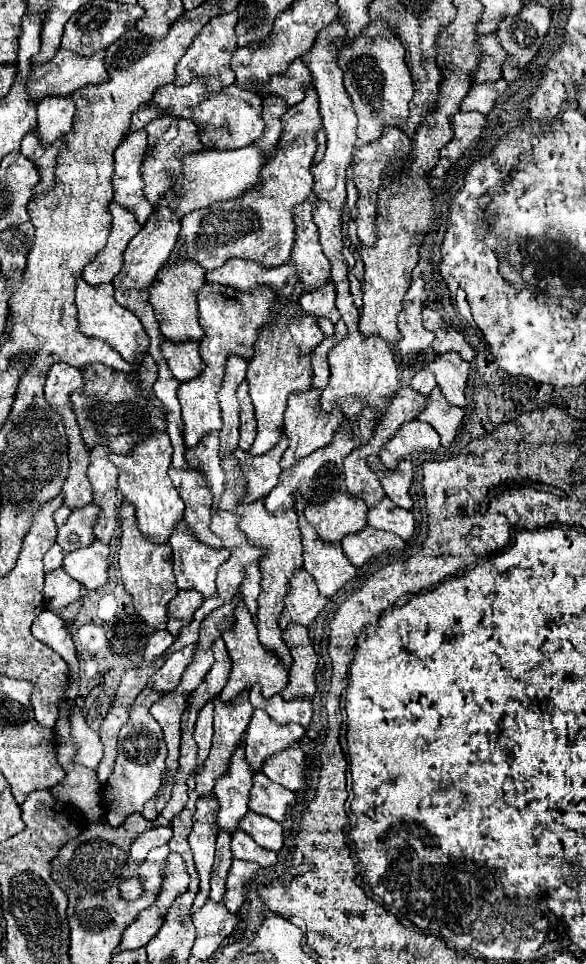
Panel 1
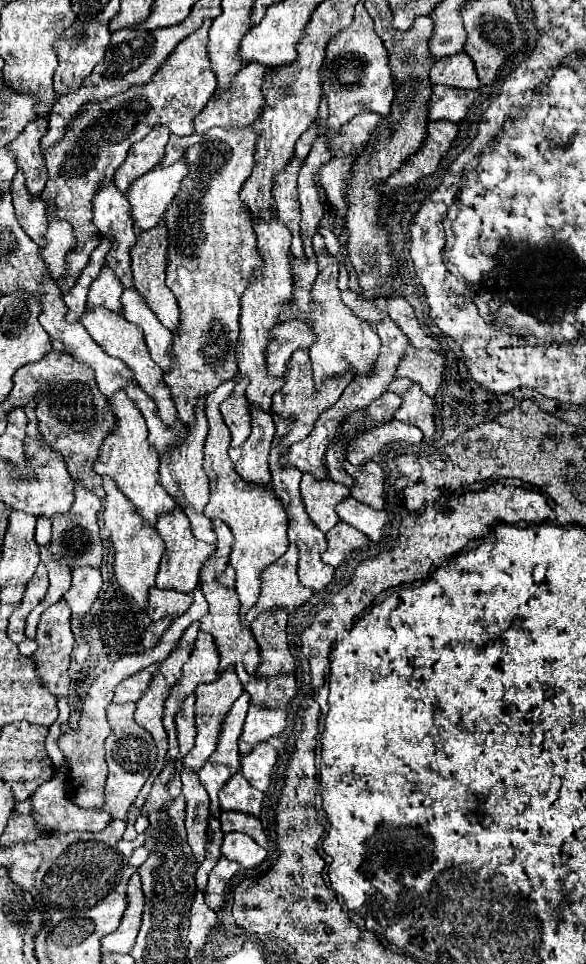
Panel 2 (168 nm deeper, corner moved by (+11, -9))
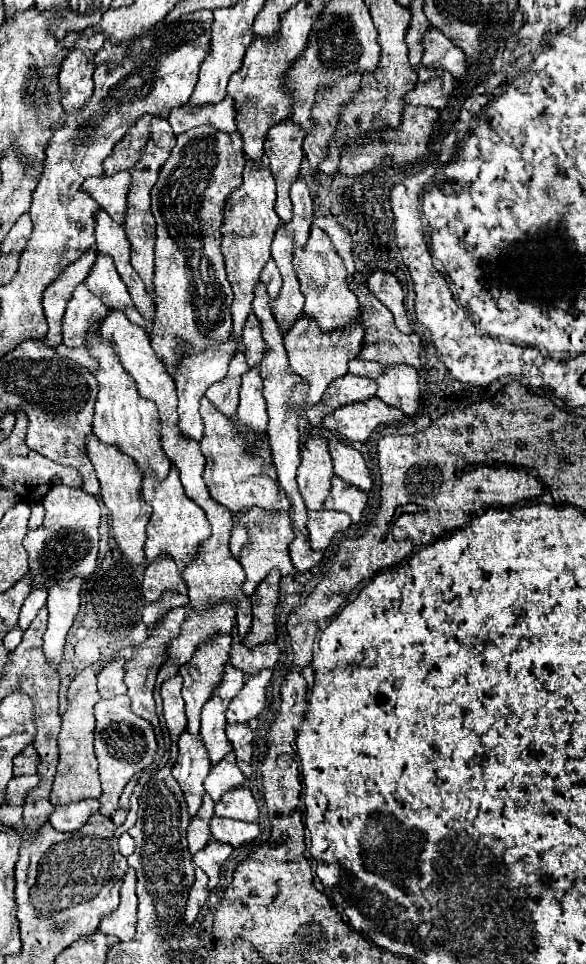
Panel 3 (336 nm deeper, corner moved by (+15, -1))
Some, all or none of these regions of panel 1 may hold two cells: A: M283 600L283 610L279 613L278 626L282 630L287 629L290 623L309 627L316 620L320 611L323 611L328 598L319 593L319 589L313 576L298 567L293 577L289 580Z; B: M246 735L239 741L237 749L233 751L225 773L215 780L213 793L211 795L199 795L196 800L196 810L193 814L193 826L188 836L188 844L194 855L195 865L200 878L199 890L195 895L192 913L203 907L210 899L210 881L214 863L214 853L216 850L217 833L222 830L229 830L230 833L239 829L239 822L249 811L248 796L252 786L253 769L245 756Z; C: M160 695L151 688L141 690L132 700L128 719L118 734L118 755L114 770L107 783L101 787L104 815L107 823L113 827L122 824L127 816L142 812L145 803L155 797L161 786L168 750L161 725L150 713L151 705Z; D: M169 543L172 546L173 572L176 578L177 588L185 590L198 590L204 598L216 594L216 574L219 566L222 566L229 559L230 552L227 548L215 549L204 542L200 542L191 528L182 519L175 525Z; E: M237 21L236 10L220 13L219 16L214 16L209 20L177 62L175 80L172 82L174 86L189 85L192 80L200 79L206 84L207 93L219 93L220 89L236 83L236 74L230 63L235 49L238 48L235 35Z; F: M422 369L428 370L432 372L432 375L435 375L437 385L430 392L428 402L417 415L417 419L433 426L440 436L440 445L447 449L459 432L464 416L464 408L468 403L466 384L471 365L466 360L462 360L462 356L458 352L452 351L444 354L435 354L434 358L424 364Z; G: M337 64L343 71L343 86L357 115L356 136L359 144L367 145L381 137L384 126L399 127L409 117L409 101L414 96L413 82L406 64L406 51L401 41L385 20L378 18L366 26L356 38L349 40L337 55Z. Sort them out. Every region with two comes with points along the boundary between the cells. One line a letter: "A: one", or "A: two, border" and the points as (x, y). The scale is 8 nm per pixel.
A: one
B: two, border (213, 793), (219, 806), (216, 813), (216, 825), (219, 830)
C: one
D: one
E: one
F: two, border (438, 384), (444, 396), (451, 403), (463, 409)
G: one

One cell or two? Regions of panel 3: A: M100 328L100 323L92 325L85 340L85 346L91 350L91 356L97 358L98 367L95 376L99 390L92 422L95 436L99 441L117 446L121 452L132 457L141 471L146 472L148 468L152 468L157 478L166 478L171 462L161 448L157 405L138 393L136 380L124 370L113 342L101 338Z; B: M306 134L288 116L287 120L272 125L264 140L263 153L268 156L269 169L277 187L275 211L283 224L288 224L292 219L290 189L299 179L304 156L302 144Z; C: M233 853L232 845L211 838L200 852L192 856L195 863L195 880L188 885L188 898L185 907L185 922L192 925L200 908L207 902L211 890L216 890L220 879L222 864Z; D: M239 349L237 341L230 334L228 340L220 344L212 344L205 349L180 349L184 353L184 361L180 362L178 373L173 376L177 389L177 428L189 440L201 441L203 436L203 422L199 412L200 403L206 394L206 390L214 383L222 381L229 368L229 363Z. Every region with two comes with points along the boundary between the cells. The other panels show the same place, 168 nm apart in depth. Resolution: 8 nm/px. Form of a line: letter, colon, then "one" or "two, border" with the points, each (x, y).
A: one
B: one
C: two, border (195, 866), (207, 876), (207, 887), (210, 890)
D: one

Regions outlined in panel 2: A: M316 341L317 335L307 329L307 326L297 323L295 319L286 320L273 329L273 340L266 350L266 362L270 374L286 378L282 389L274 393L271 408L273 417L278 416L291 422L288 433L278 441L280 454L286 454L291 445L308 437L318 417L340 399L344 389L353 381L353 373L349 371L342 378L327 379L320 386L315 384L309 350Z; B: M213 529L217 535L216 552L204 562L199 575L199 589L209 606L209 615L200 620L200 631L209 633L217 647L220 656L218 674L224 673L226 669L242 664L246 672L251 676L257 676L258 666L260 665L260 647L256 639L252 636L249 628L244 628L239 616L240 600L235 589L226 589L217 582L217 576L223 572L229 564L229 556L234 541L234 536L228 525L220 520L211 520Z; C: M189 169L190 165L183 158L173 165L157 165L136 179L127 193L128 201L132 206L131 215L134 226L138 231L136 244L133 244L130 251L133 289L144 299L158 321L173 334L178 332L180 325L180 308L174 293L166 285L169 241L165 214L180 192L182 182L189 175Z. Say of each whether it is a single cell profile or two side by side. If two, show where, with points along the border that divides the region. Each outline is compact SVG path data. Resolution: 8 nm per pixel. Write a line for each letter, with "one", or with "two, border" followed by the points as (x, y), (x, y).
A: two, border (308, 350), (300, 348), (292, 354), (283, 376)
B: one
C: two, border (164, 220), (162, 219), (152, 228), (138, 231)

